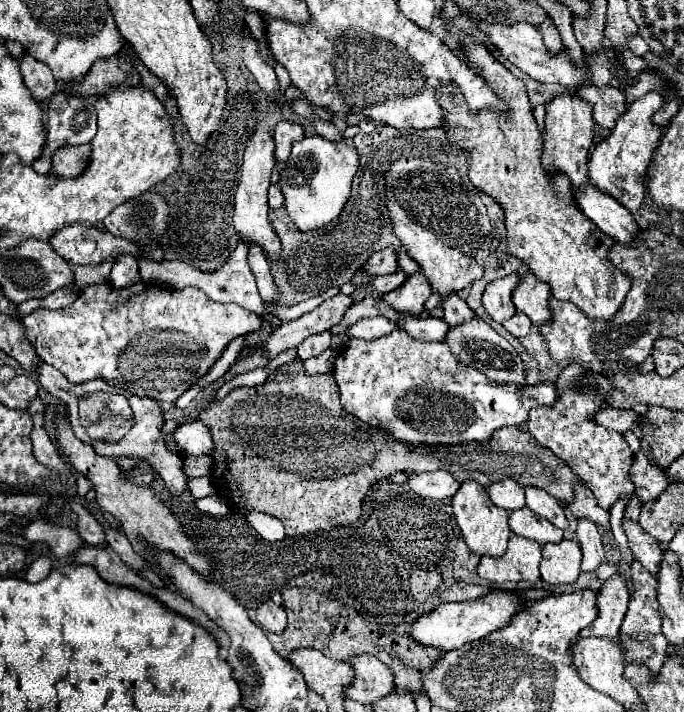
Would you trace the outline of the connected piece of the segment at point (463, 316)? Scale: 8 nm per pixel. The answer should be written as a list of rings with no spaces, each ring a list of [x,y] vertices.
[[[458,295],[448,297],[448,301],[444,301],[442,309],[444,309],[444,321],[448,321],[448,325],[452,325],[452,327],[468,323],[476,317],[474,311],[466,305],[466,301],[462,301]]]

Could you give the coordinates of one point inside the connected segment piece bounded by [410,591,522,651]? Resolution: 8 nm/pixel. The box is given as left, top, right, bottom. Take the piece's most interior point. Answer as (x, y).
(450, 625)

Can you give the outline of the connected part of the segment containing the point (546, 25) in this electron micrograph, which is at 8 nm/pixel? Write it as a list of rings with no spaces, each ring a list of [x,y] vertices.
[[[546,19],[538,31],[542,33],[542,39],[544,39],[544,45],[548,47],[548,51],[552,55],[558,55],[562,51],[562,43],[560,43],[560,35],[558,35],[558,29],[552,25],[552,19]]]

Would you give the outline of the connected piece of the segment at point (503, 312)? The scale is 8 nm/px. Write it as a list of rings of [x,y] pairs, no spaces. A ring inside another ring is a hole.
[[[510,273],[510,275],[486,285],[484,295],[482,295],[482,303],[484,303],[486,313],[496,323],[502,323],[504,319],[508,319],[516,313],[516,309],[512,305],[512,291],[518,287],[518,283],[520,283],[520,275]]]

